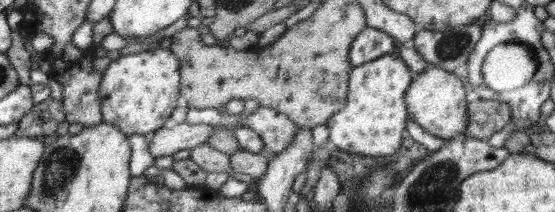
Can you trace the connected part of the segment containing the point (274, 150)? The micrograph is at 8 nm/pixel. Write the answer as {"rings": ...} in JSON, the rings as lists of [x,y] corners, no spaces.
{"rings":[[[259,106],[252,113],[246,113],[238,127],[248,127],[258,133],[264,140],[264,149],[270,151],[270,154],[264,154],[268,160],[282,152],[298,132],[298,126],[286,115],[266,106]]]}

